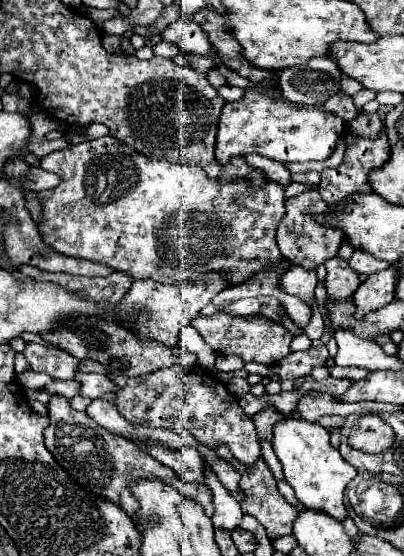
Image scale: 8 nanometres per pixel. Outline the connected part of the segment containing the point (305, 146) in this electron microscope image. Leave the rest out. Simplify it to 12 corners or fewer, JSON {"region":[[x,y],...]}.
{"region":[[247,90],[226,103],[215,160],[325,160],[345,120]]}

